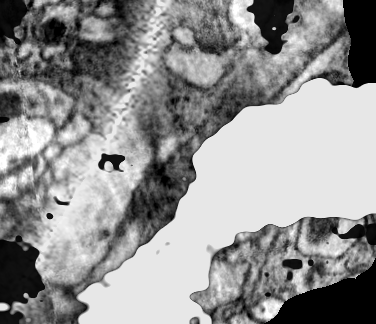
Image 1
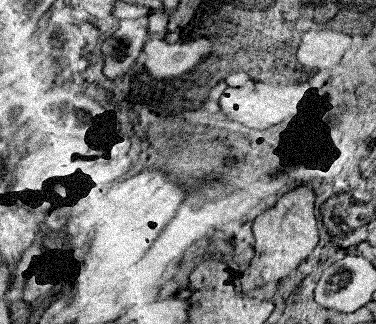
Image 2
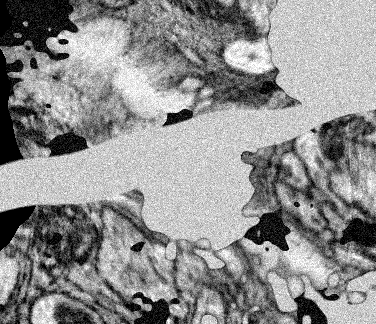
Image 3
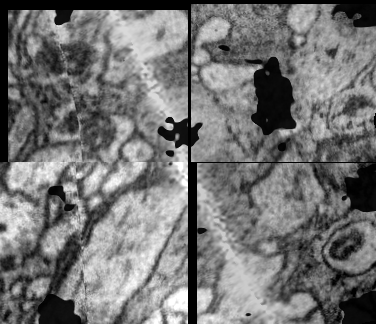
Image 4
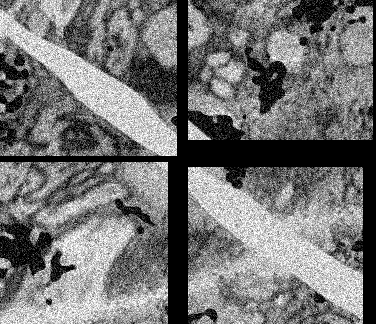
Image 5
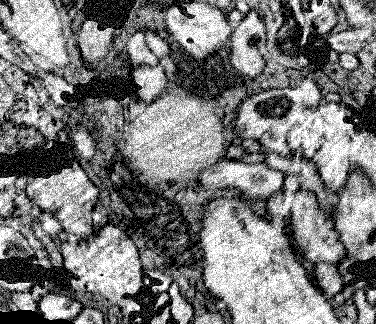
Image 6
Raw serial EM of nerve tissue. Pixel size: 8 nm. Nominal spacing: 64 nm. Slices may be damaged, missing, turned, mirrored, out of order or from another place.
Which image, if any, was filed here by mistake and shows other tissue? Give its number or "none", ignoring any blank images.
none

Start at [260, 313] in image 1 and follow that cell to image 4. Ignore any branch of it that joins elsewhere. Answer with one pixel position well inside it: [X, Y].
[296, 305]

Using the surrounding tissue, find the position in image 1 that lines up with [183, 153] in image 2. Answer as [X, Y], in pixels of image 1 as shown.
[142, 116]

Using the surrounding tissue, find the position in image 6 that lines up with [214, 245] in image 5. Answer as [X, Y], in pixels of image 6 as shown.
[112, 176]

